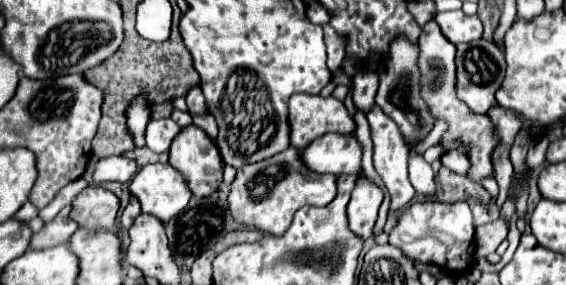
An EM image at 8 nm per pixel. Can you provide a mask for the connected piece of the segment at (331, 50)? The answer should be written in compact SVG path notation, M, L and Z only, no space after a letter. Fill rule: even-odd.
M329 24L323 26L323 30L325 30L325 44L327 44L327 54L329 54L327 68L331 72L335 72L335 70L341 68L341 62L345 58L345 42L347 42L347 38L337 34Z

